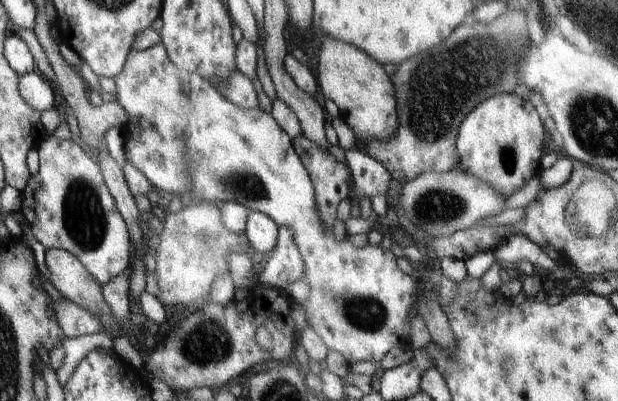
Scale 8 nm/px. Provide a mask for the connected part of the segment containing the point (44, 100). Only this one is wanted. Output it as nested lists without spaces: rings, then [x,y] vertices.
[[[38,72],[19,76],[18,93],[22,99],[37,112],[55,108],[56,94],[52,84]]]

